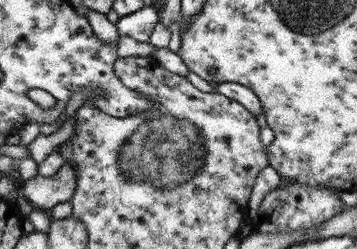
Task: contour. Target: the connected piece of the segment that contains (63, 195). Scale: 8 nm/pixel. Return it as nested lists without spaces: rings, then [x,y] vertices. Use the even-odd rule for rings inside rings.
[[[63,161],[59,170],[49,177],[35,176],[23,180],[21,193],[35,209],[49,209],[55,204],[67,201],[75,191],[75,168]]]

